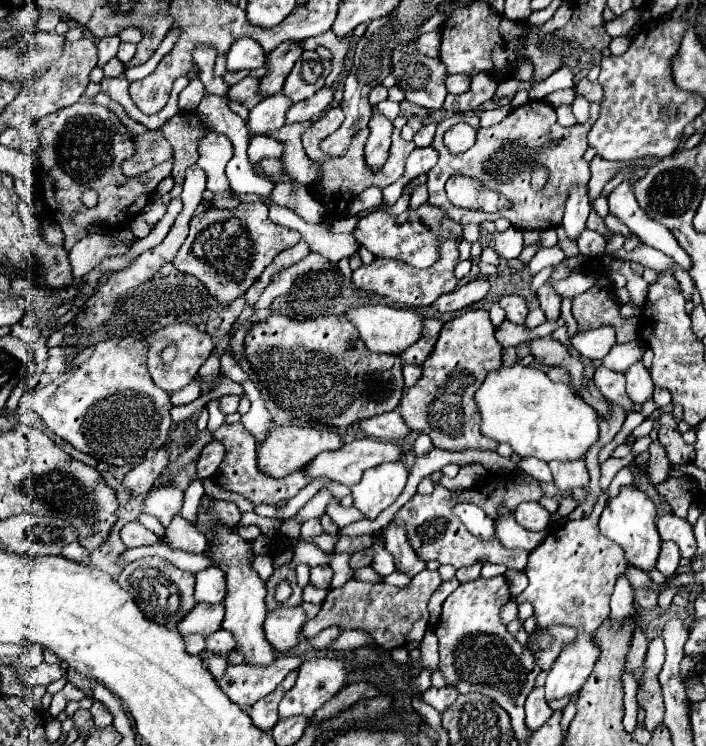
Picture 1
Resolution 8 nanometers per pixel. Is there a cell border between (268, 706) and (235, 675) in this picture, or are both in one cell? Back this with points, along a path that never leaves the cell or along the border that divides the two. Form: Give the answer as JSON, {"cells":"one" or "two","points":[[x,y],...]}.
{"cells":"two","points":[[248,710],[260,698],[273,692],[274,688],[290,672],[298,671]]}

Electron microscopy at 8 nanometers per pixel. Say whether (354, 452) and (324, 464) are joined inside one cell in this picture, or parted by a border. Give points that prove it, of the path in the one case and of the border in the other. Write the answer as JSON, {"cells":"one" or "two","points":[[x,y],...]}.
{"cells":"one","points":[[339,463]]}

